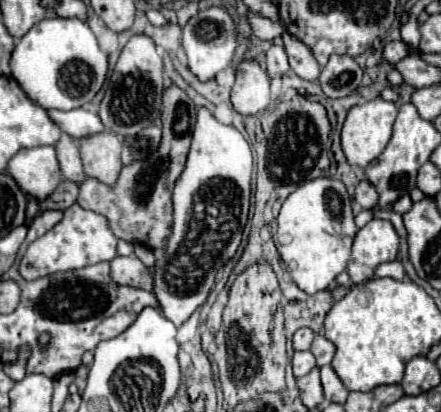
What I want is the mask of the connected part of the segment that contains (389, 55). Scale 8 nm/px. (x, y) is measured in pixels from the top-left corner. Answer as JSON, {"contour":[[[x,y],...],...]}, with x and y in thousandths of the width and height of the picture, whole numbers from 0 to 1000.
{"contour":[[[878,102],[868,112],[868,146],[882,155],[900,155],[918,136],[927,136],[927,117],[914,102]]]}

